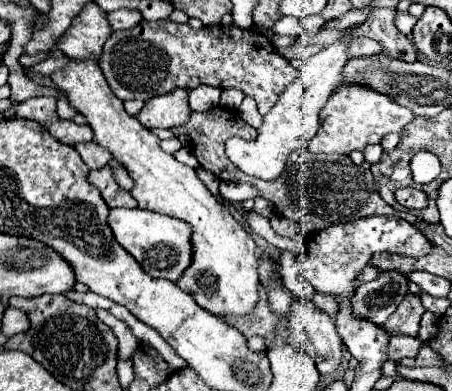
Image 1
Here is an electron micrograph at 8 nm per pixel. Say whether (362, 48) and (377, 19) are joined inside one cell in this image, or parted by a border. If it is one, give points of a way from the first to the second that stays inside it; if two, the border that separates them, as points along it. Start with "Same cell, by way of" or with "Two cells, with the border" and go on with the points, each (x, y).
Two cells, with the border (355, 35), (357, 37), (367, 36), (372, 38), (372, 40), (376, 40), (376, 42), (382, 45), (382, 48), (385, 48), (385, 53)

